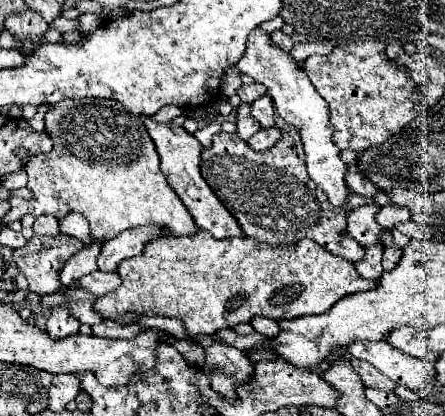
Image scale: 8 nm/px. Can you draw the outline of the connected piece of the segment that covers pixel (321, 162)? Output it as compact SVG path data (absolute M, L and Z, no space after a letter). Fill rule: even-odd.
M260 28L252 30L252 34L248 36L246 52L244 52L244 56L240 58L240 62L236 66L238 66L240 72L246 72L256 82L260 82L260 84L264 84L268 88L268 94L272 96L274 106L276 106L276 114L284 122L296 126L300 130L300 134L302 134L304 152L306 152L306 166L308 166L310 178L328 194L328 200L334 206L344 204L348 194L350 194L350 190L348 190L348 186L344 182L346 164L340 160L340 150L332 142L334 128L330 124L328 104L324 102L324 98L320 98L320 94L312 86L312 82L304 74L304 70L296 68L296 62L294 62L294 58L290 54L286 54L278 46L270 44L270 36L264 34Z

